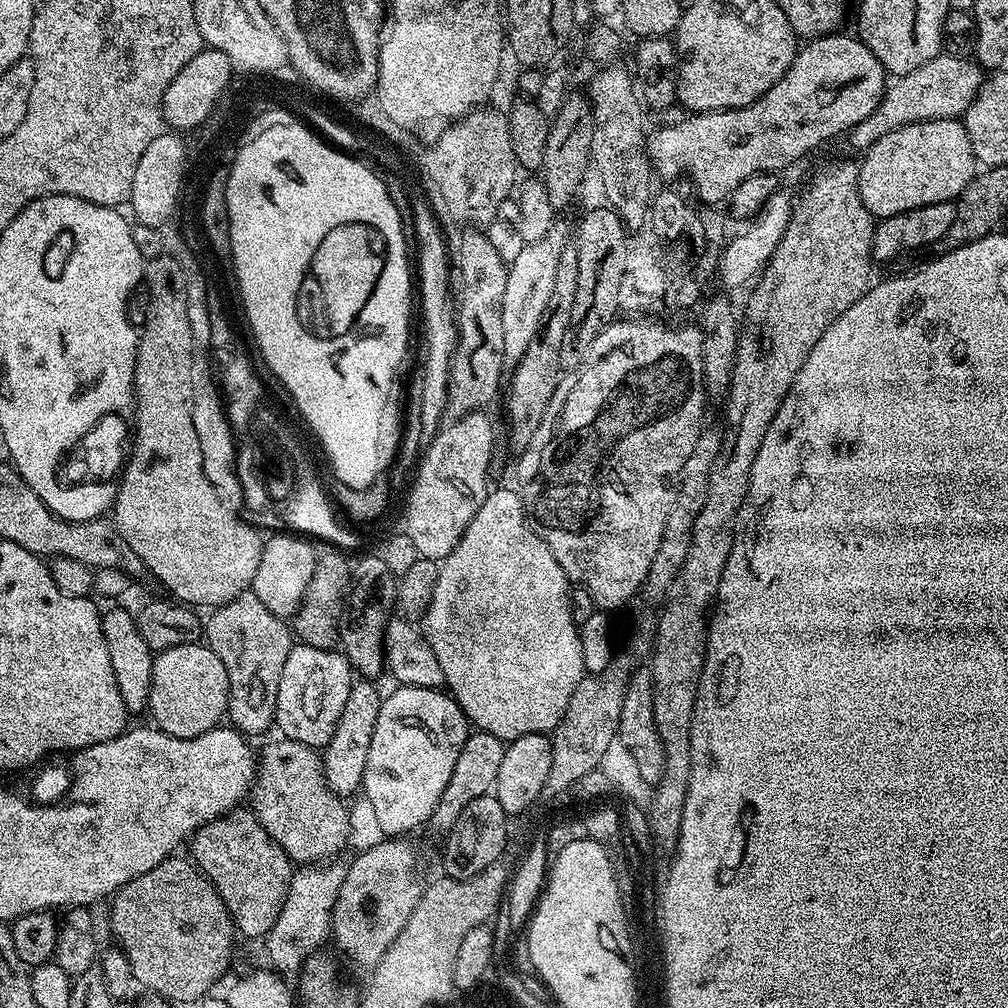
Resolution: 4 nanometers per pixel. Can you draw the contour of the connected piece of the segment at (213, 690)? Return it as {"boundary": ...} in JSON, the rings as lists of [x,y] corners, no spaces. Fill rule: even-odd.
{"boundary":[[[207,643],[174,646],[153,655],[146,712],[152,715],[151,723],[161,732],[189,740],[198,734],[206,734],[225,719],[229,690],[226,666],[222,666],[222,658],[218,658],[218,654],[214,654]]]}

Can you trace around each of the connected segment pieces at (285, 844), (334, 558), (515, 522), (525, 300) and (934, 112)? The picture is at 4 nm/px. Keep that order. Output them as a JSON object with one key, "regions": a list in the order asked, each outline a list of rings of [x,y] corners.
{"regions":[[[[276,738],[273,744],[264,748],[256,769],[256,778],[250,789],[250,810],[258,818],[258,822],[282,846],[282,850],[293,865],[319,865],[328,862],[332,856],[348,840],[348,808],[343,799],[328,789],[324,779],[322,756],[317,749],[306,746],[302,742],[294,742]]],[[[321,551],[316,557],[314,574],[310,574],[310,582],[306,586],[306,594],[298,606],[295,616],[291,617],[290,627],[295,639],[306,646],[314,646],[318,650],[335,649],[340,643],[340,620],[344,616],[346,589],[352,582],[353,565],[343,551]]],[[[500,488],[497,492],[496,489],[489,491],[478,514],[474,514],[470,526],[466,526],[458,546],[454,546],[451,554],[440,564],[438,582],[434,586],[434,598],[422,621],[424,641],[430,646],[430,650],[434,650],[434,658],[438,658],[438,666],[442,666],[447,691],[460,703],[460,709],[467,716],[469,725],[475,726],[481,732],[494,734],[494,738],[505,742],[517,740],[526,734],[555,732],[556,727],[559,726],[566,714],[566,706],[570,706],[570,698],[574,694],[574,690],[583,682],[586,675],[582,662],[580,630],[576,621],[572,619],[568,575],[562,570],[562,566],[558,566],[558,562],[554,558],[554,554],[550,554],[546,542],[542,542],[542,538],[538,538],[538,534],[528,523],[528,515],[524,512],[524,504],[520,500],[519,491],[509,488]]],[[[562,217],[553,219],[546,237],[538,243],[521,245],[514,260],[509,263],[506,294],[502,294],[502,354],[505,369],[516,368],[518,362],[522,362],[522,354],[526,354],[530,342],[534,342],[534,334],[538,334],[546,302],[550,302],[550,293],[554,291],[560,255],[569,246],[572,236],[572,226]]],[[[941,54],[930,58],[918,70],[910,70],[910,74],[893,79],[887,85],[884,96],[878,102],[874,114],[858,126],[854,126],[846,136],[854,147],[867,150],[878,138],[898,130],[902,126],[910,126],[927,120],[955,120],[963,117],[967,109],[976,100],[986,81],[985,69],[968,56],[950,56]]]]}

